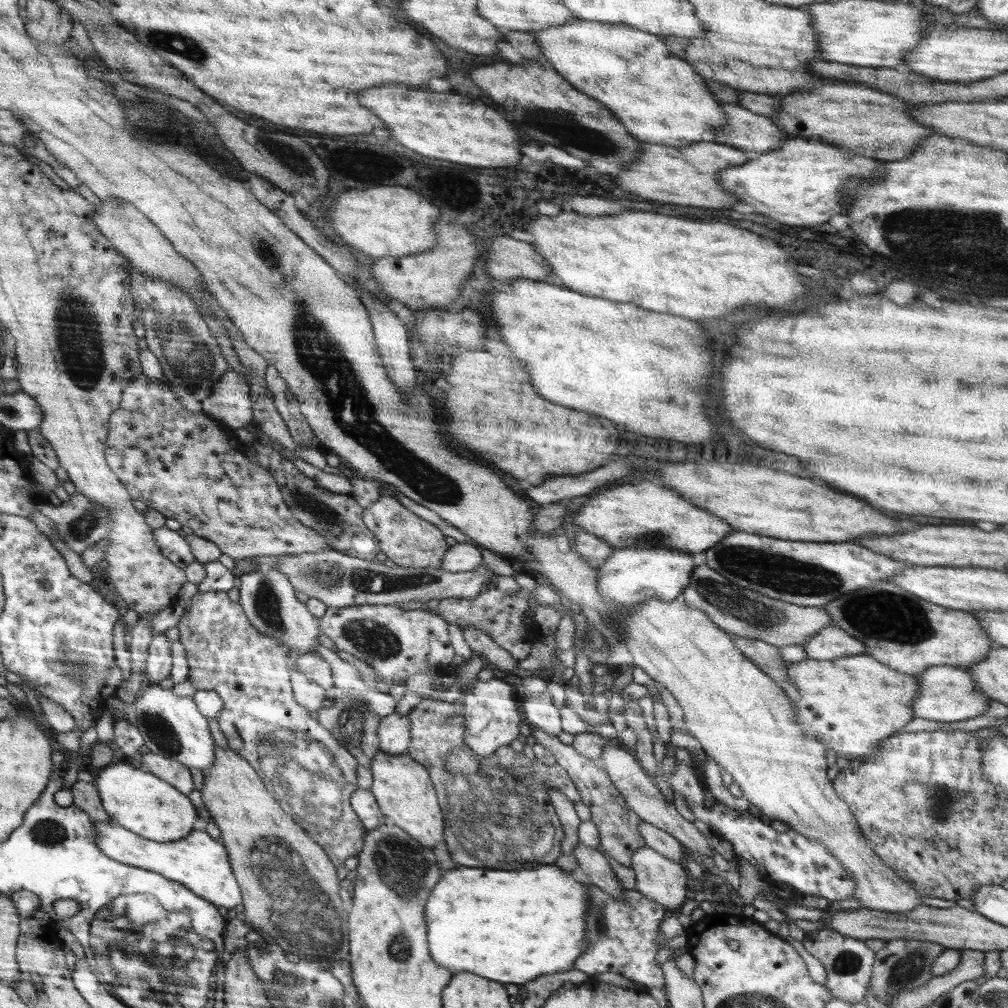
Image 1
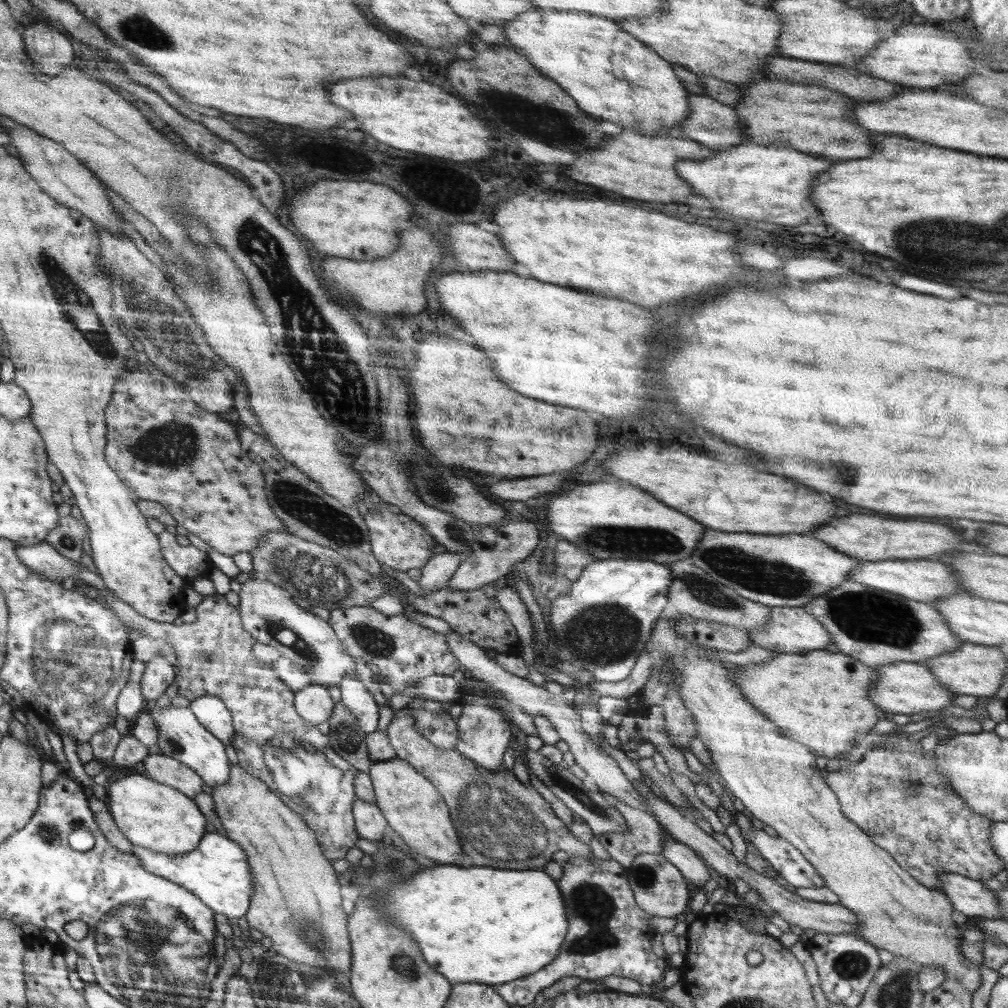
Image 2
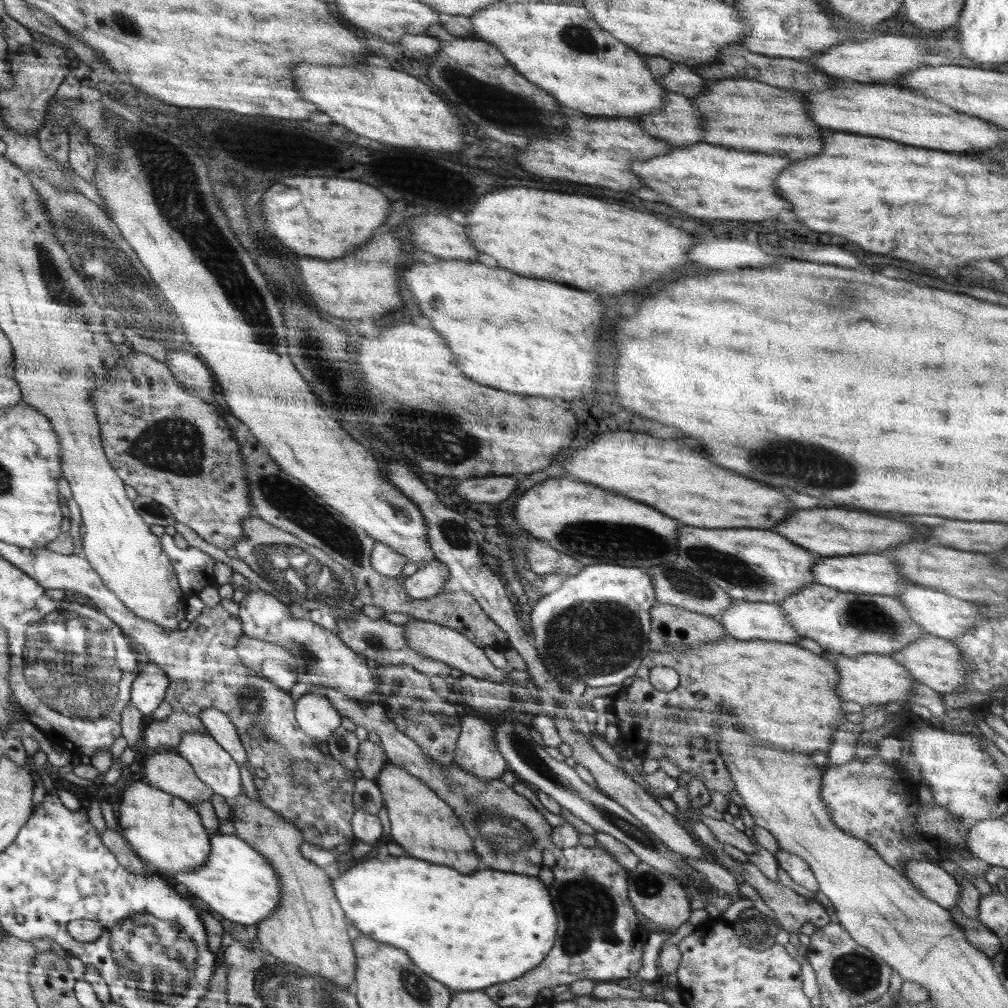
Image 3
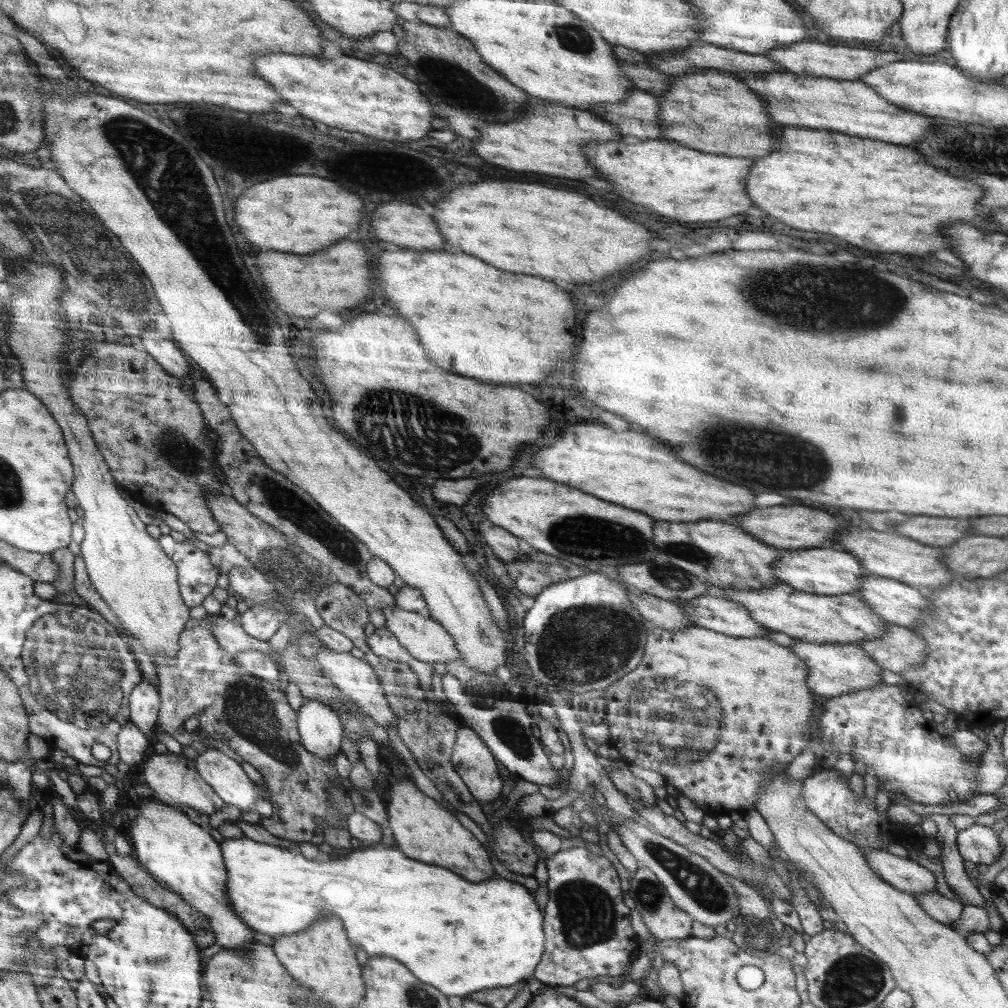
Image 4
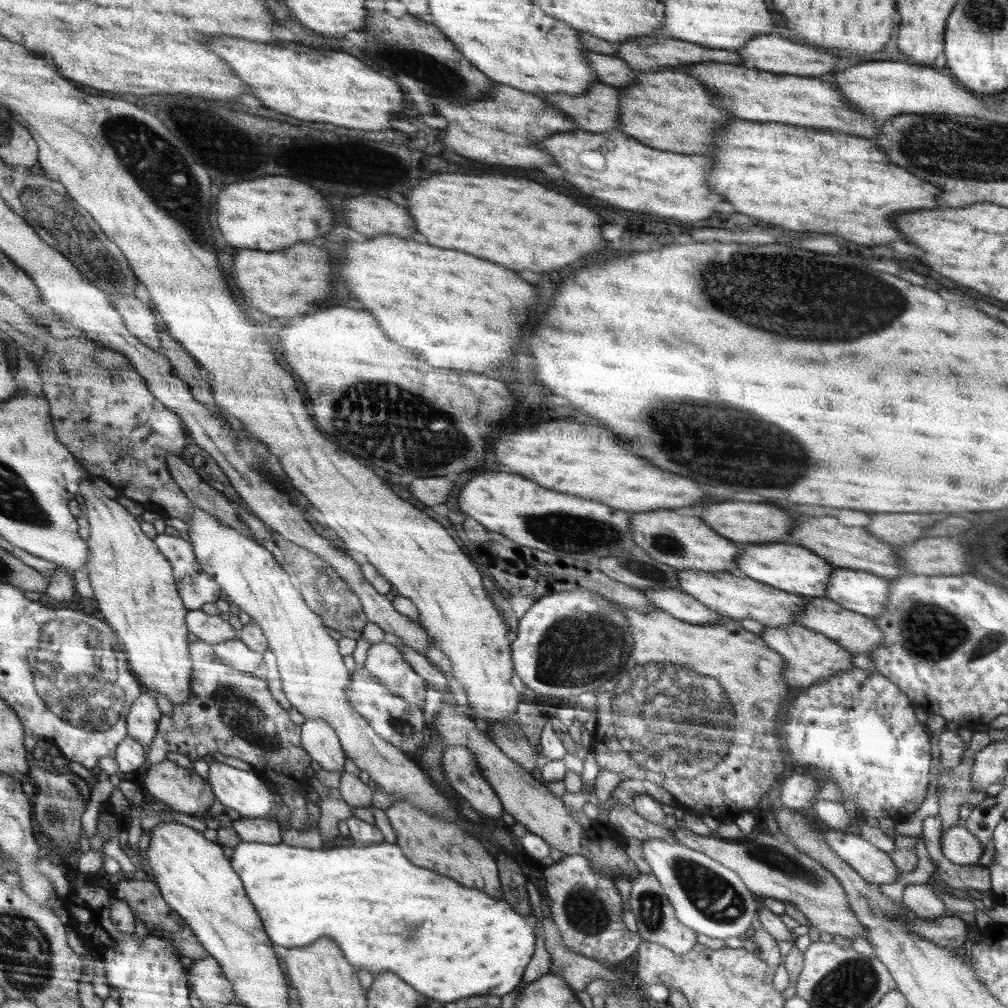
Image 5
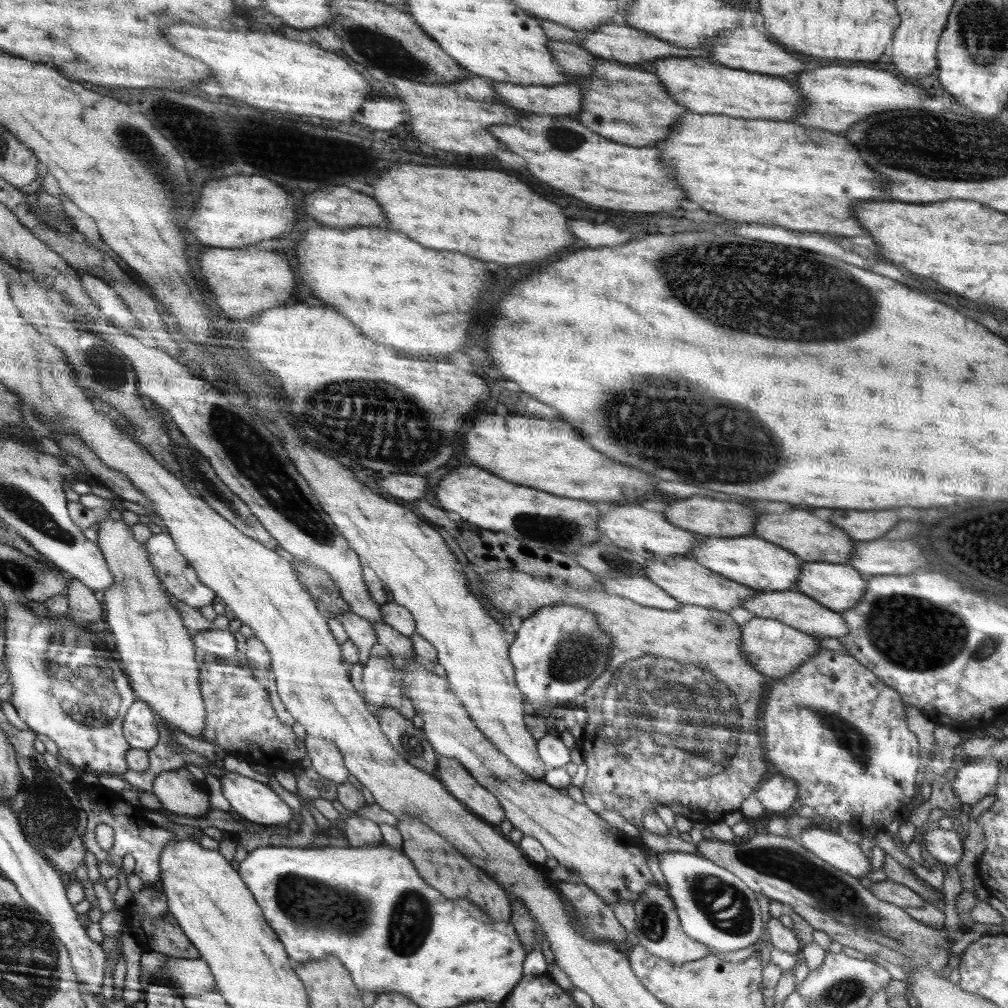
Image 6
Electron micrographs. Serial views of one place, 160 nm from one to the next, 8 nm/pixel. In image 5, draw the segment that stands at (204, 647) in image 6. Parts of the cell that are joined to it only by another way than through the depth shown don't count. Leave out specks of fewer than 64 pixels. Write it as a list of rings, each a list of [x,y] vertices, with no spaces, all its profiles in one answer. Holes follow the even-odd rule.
[[[237,639],[212,645],[212,650],[225,664],[239,672],[253,673],[263,662],[263,654],[248,649],[244,642]]]

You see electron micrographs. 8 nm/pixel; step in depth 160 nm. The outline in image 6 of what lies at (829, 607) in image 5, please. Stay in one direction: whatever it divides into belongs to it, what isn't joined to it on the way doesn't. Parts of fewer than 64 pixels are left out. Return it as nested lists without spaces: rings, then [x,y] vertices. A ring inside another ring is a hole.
[[[796,590],[757,591],[740,606],[751,612],[756,617],[778,619],[797,630],[822,637],[840,639],[846,636],[848,628],[844,624],[844,618],[836,611],[829,610],[823,604],[817,603],[813,598]]]

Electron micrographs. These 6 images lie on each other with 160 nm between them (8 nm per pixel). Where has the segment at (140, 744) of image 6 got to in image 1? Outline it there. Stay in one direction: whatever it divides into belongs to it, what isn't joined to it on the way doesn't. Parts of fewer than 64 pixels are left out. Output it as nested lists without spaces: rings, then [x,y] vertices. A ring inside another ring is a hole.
[[[164,633],[153,634],[146,658],[145,674],[147,683],[160,684],[171,674],[172,654],[170,644]]]

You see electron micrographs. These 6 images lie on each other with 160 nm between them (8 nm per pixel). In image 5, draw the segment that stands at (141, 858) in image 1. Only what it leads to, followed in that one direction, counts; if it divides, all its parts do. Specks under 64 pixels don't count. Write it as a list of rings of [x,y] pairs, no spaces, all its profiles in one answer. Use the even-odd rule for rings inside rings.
[[[241,840],[233,850],[232,866],[234,866],[234,869],[242,879],[243,886],[247,890],[247,895],[251,898],[252,904],[259,911],[265,930],[270,935],[272,942],[289,949],[310,945],[320,940],[320,938],[328,936],[343,950],[343,954],[347,957],[348,962],[352,963],[356,970],[364,968],[371,974],[378,974],[378,972],[384,972],[388,968],[390,972],[394,972],[396,976],[404,978],[404,982],[408,982],[410,986],[416,986],[416,990],[420,990],[422,994],[430,996],[432,1000],[452,1002],[452,1000],[474,996],[474,994],[498,994],[498,996],[504,996],[504,994],[508,994],[512,988],[516,988],[520,984],[520,978],[522,978],[522,974],[526,970],[526,964],[530,962],[530,954],[534,956],[534,930],[532,930],[532,926],[528,924],[528,920],[524,916],[514,912],[504,898],[496,900],[496,898],[490,898],[488,894],[484,894],[480,890],[472,890],[472,888],[464,890],[464,886],[456,884],[452,878],[446,878],[446,876],[440,876],[436,872],[430,872],[430,870],[414,866],[402,854],[403,849],[396,842],[389,843],[384,840],[381,843],[369,845],[354,846],[352,844],[352,846],[343,845],[342,847],[328,845],[320,849],[311,849],[290,846],[284,842],[266,844]]]

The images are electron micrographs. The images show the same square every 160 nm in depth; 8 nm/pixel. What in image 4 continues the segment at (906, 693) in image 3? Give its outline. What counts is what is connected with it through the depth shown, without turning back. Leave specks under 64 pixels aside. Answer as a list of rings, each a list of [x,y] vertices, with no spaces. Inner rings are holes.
[[[798,640],[794,646],[788,647],[806,663],[810,671],[807,686],[821,698],[834,698],[856,691],[872,690],[876,685],[882,685],[881,666],[872,662],[872,658],[858,646],[841,643],[810,643]]]

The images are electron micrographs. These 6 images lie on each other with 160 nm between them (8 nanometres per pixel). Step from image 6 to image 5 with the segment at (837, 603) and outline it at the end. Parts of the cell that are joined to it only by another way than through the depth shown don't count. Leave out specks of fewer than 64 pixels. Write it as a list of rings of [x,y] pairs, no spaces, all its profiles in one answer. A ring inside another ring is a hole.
[[[836,567],[826,597],[856,614],[882,615],[889,598],[888,579],[864,570]]]

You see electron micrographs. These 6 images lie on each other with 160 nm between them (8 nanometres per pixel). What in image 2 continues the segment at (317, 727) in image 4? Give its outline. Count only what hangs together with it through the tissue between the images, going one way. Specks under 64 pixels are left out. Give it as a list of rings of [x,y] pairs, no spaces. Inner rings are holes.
[[[310,684],[302,690],[294,691],[295,709],[308,722],[325,727],[335,707],[329,690],[324,685]]]

